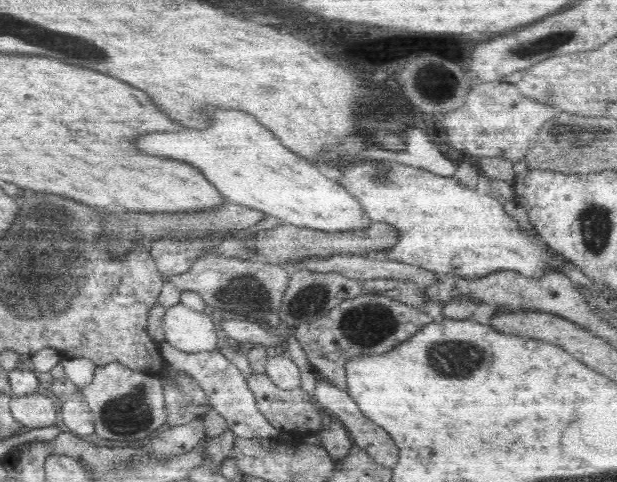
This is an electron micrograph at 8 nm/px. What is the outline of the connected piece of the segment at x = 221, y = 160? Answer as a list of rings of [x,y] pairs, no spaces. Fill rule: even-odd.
[[[207,109],[207,117],[211,117],[211,121],[213,121],[211,127],[207,127],[207,129],[181,129],[181,131],[173,131],[173,133],[145,133],[145,137],[139,137],[139,139],[137,139],[137,149],[141,149],[141,151],[147,153],[147,155],[179,159],[179,161],[185,161],[185,163],[195,165],[197,169],[201,169],[201,173],[207,177],[207,181],[211,181],[211,183],[219,189],[219,193],[225,197],[228,204],[239,203],[240,205],[261,211],[265,213],[265,215],[280,219],[281,223],[291,224],[299,228],[313,229],[314,231],[325,231],[326,233],[345,233],[345,231],[361,231],[360,229],[368,228],[367,225],[365,225],[365,221],[369,223],[369,219],[363,219],[363,217],[365,217],[365,211],[363,211],[361,203],[359,203],[351,193],[347,193],[347,191],[345,191],[341,185],[337,185],[335,181],[327,179],[327,177],[317,169],[318,166],[315,165],[315,163],[310,162],[307,158],[301,157],[299,154],[292,152],[288,147],[285,147],[277,136],[273,135],[268,129],[265,129],[263,125],[259,125],[255,117],[249,117],[249,115],[245,115],[245,113],[241,113],[241,111],[233,111],[233,109],[227,109],[227,111],[223,111],[223,109]]]

